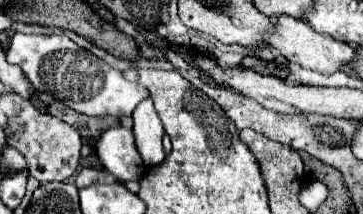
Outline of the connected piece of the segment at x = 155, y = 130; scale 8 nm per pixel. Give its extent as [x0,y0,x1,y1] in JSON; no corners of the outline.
[133,99,165,165]

